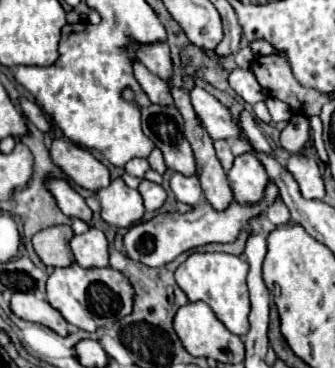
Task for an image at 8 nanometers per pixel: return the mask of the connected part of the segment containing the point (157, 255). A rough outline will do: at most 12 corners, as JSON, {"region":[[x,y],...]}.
{"region":[[270,180],[256,204],[156,214],[128,228],[124,254],[148,268],[186,250],[234,242],[280,198]]}

